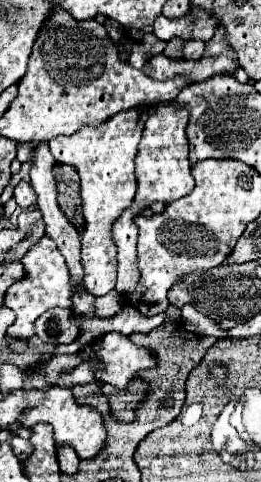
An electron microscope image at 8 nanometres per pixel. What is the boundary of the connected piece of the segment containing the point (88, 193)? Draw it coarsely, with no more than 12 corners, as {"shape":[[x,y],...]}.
{"shape":[[150,109],[48,141],[80,173],[80,261],[94,297],[116,287],[112,225],[132,205]]}

